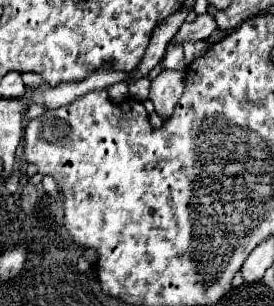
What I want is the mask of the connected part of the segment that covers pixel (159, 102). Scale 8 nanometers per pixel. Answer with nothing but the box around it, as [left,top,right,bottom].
[150,71,184,121]

